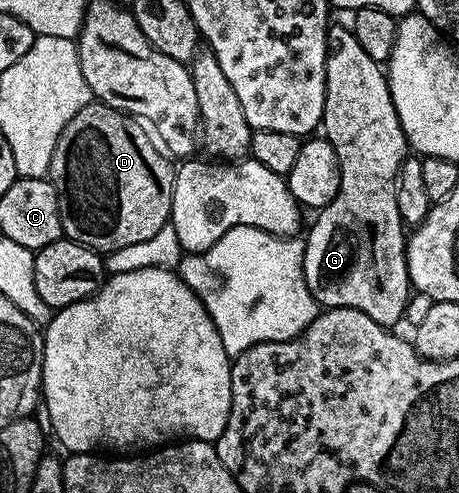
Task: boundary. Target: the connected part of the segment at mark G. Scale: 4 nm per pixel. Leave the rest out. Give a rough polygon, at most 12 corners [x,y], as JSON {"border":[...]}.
{"border":[[328,27],[323,137],[340,187],[304,244],[324,308],[408,306],[388,75]]}

